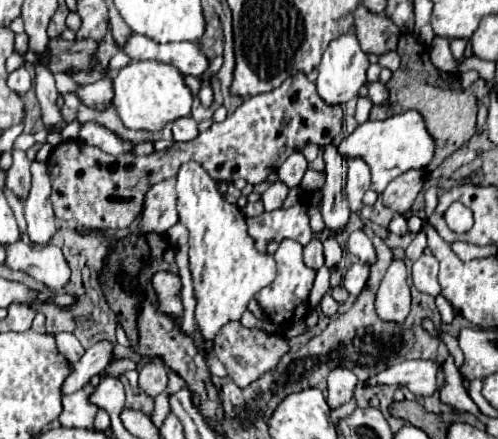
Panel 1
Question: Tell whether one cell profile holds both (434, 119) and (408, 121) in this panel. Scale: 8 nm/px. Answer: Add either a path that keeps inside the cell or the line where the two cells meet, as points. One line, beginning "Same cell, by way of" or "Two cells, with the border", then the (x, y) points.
Two cells, with the border (370, 119), (386, 120), (391, 116), (403, 114), (403, 112), (416, 110), (423, 117), (427, 132), (435, 141), (435, 153), (432, 159)

